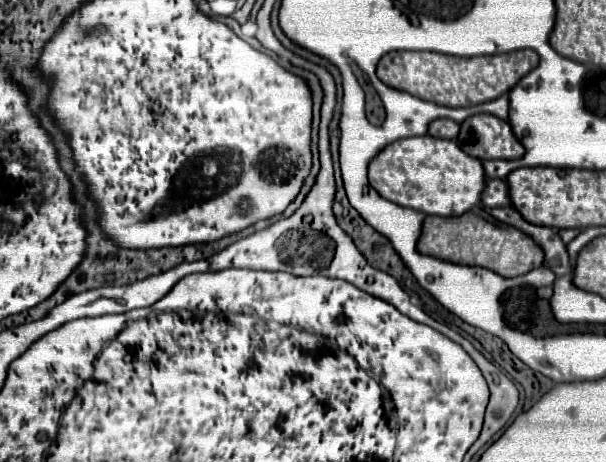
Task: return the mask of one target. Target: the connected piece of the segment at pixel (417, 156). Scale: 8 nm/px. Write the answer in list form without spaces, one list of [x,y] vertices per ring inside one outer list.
[[[413,136],[381,150],[369,164],[369,184],[387,200],[435,216],[461,216],[481,204],[485,168],[481,160],[465,154],[453,140]]]

